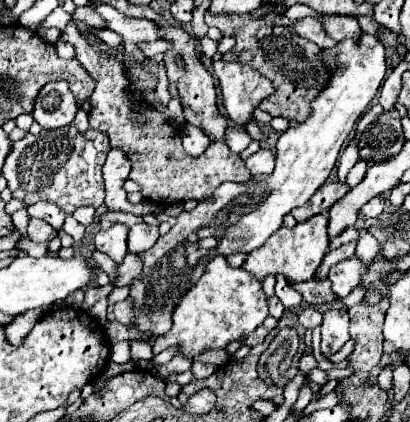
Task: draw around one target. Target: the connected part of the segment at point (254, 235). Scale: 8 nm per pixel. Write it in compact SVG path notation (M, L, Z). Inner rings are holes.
M367 33L361 35L361 41L353 41L353 39L339 41L333 49L325 49L323 57L325 59L321 61L325 61L331 77L325 89L311 103L313 113L303 123L289 127L279 137L277 153L275 153L275 171L265 177L253 177L251 181L245 181L245 183L225 183L217 187L217 193L209 201L199 203L193 211L183 211L177 217L177 225L171 227L167 235L159 237L153 249L141 253L143 279L133 281L131 285L131 297L135 299L135 309L137 309L137 321L133 325L135 329L147 331L145 275L153 271L157 265L161 265L163 257L173 255L187 241L191 233L197 231L199 261L195 265L189 263L187 273L189 273L189 279L199 279L201 271L205 271L205 265L215 255L251 253L253 249L261 247L273 235L273 231L277 231L283 225L283 217L291 209L305 205L311 199L311 195L327 181L327 177L331 175L331 169L335 167L337 155L341 153L345 145L347 135L353 131L353 125L365 113L379 85L383 83L387 65L385 65L385 47L381 45L377 37ZM205 237L217 237L217 245L211 249L205 249L205 243L201 243Z

